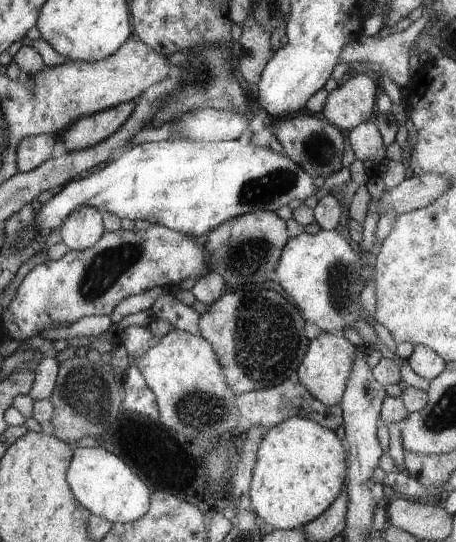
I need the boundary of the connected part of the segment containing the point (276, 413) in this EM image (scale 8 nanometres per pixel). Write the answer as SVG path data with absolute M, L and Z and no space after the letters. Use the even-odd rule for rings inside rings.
M290 379L279 383L277 386L265 390L242 393L242 395L237 395L237 397L238 411L242 411L242 417L247 422L247 425L270 429L284 422L285 419L296 416L313 419L316 423L321 424L322 427L329 427L336 432L336 429L344 425L345 421L344 409L340 407L340 404L326 406L309 391L309 388L304 387L300 382L294 383Z

